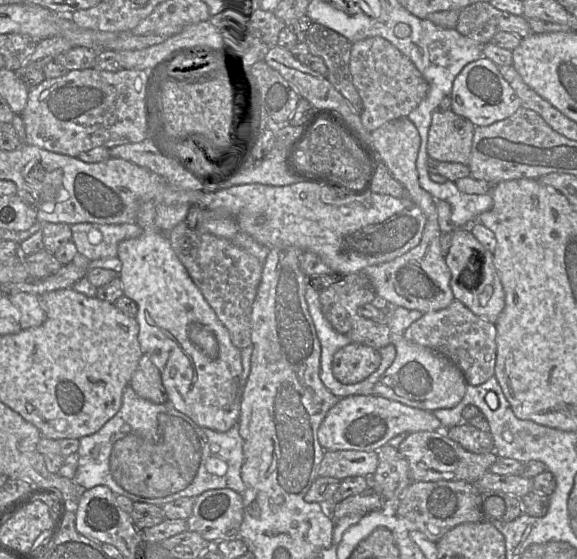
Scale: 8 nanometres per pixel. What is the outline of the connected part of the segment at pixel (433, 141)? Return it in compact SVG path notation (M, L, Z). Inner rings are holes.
M451 109L434 111L428 131L428 157L468 165L475 127L470 120L455 114ZM458 120L463 124L460 129L455 126Z

